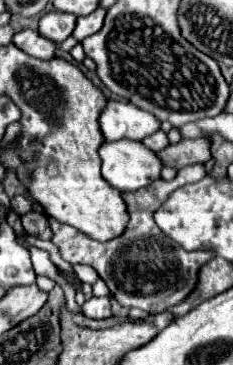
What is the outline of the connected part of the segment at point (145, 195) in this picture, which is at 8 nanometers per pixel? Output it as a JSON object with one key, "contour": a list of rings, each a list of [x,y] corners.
{"contour":[[[193,164],[185,166],[177,172],[177,176],[171,182],[157,180],[157,184],[149,184],[149,188],[143,188],[141,192],[123,192],[123,200],[127,204],[129,212],[129,224],[125,232],[105,244],[91,240],[87,234],[79,232],[73,226],[61,224],[53,218],[49,218],[51,226],[51,242],[59,248],[59,254],[69,264],[89,264],[97,270],[99,278],[107,284],[111,296],[127,308],[141,308],[149,314],[161,314],[171,306],[177,306],[193,288],[197,286],[197,272],[199,268],[213,258],[211,252],[185,252],[179,244],[173,244],[169,236],[157,228],[153,220],[153,212],[163,204],[171,190],[177,190],[185,184],[197,182],[205,178],[205,166]]]}

